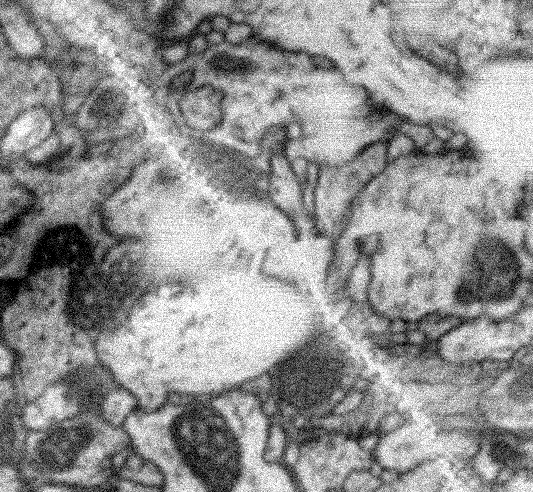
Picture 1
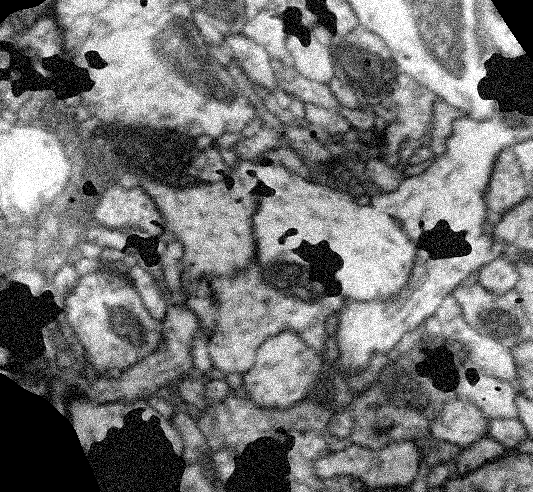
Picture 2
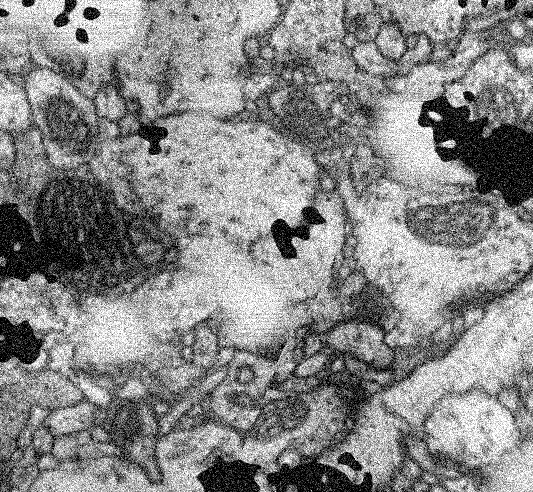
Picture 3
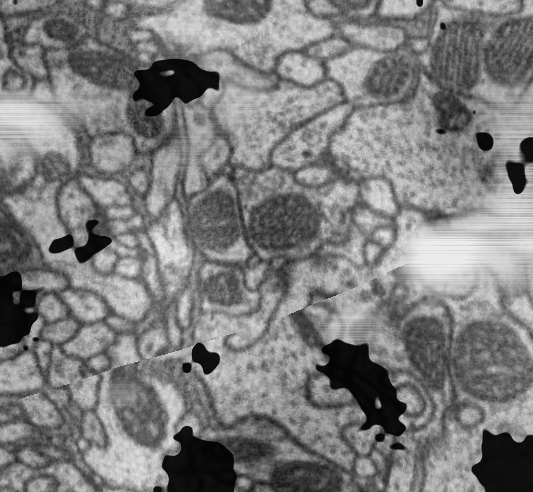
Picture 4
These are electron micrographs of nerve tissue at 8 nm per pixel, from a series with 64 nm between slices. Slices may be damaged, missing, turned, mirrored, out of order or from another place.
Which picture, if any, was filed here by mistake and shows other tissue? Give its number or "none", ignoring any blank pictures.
4

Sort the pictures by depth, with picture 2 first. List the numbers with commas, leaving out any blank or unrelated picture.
2, 3, 1

